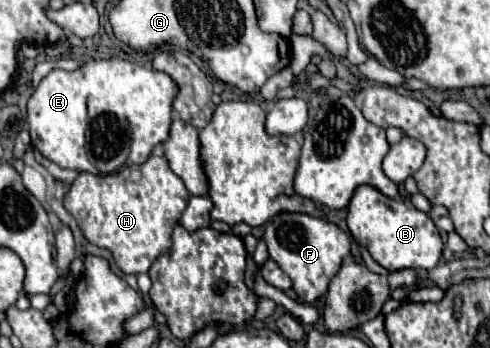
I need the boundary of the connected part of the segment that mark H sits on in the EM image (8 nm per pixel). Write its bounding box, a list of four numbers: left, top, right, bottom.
[65,155,189,275]

